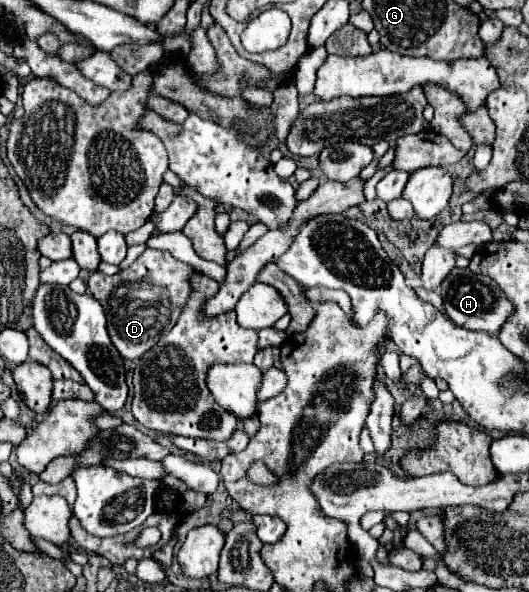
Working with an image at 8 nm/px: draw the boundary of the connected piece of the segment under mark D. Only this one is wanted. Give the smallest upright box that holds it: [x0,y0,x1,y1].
[88,249,192,359]

